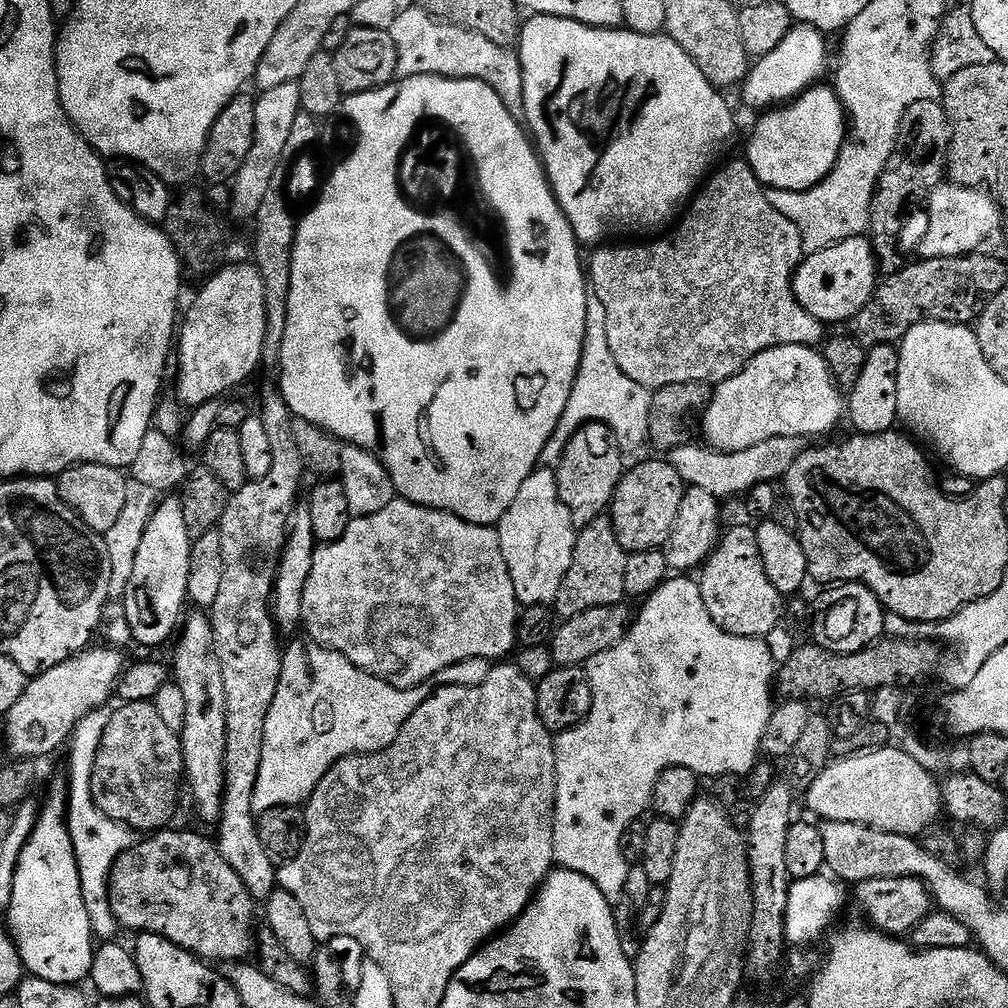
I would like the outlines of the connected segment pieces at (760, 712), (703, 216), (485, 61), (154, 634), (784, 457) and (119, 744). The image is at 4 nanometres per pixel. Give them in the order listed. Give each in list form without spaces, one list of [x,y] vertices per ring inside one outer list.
[[[676,574],[665,580],[658,591],[643,601],[644,609],[633,619],[622,642],[588,660],[586,671],[592,687],[592,709],[577,728],[572,728],[569,732],[561,732],[558,736],[556,817],[552,823],[554,861],[561,868],[574,870],[590,878],[590,882],[594,882],[594,886],[598,886],[598,890],[602,890],[602,894],[610,902],[615,902],[618,894],[622,894],[622,886],[626,886],[626,874],[630,867],[622,858],[620,849],[622,834],[626,826],[637,823],[641,819],[640,815],[646,810],[649,811],[654,786],[662,773],[668,768],[688,768],[701,778],[724,776],[727,772],[732,776],[740,776],[739,778],[747,777],[749,770],[755,766],[761,755],[762,734],[766,734],[766,722],[770,722],[770,714],[774,707],[774,677],[778,671],[778,665],[771,658],[767,639],[735,636],[718,627],[706,610],[706,602],[702,602],[699,583],[695,579],[688,579],[692,578],[684,574]]]
[[[747,159],[732,160],[724,169],[722,168],[713,171],[707,177],[706,183],[699,189],[698,195],[687,205],[682,219],[675,225],[677,228],[673,236],[668,236],[665,240],[653,239],[651,242],[628,242],[625,243],[628,244],[625,248],[600,246],[593,251],[596,253],[593,254],[592,261],[589,264],[587,261],[586,264],[586,272],[590,277],[590,288],[594,293],[595,303],[597,300],[601,310],[604,311],[604,336],[608,339],[608,352],[612,355],[613,362],[620,367],[617,368],[619,375],[630,378],[634,383],[646,386],[649,390],[655,390],[662,386],[678,386],[679,384],[715,386],[734,378],[734,374],[741,372],[755,356],[766,350],[777,348],[783,344],[816,346],[825,339],[825,325],[814,319],[802,307],[792,289],[792,276],[806,255],[798,226],[794,226],[794,222],[790,222],[790,218],[778,214],[778,210],[774,210],[774,206],[770,206],[765,189],[761,185],[760,179],[754,174],[752,167],[748,165]]]
[[[412,6],[400,11],[391,33],[398,50],[397,77],[445,76],[451,80],[477,80],[498,94],[513,120],[524,120],[522,66],[515,51],[499,48],[494,42],[482,38],[482,34],[446,24]]]
[[[165,495],[157,503],[142,534],[142,546],[138,546],[138,558],[134,558],[134,574],[130,574],[130,582],[122,597],[122,616],[129,623],[135,643],[156,648],[173,639],[186,612],[184,604],[188,600],[192,542],[186,530],[186,518],[182,518],[179,495]]]
[[[791,436],[770,438],[766,442],[758,442],[746,450],[737,452],[717,452],[716,449],[697,442],[696,445],[683,444],[669,453],[668,461],[674,466],[679,477],[691,488],[706,490],[706,494],[723,498],[745,494],[759,484],[771,484],[783,481],[790,466],[798,455],[797,441]]]
[[[139,700],[133,704],[124,702],[119,705],[121,708],[117,712],[113,711],[108,718],[108,725],[100,739],[100,745],[96,747],[96,757],[94,758],[94,770],[92,771],[92,797],[96,803],[96,808],[102,810],[102,814],[106,814],[106,818],[110,818],[114,822],[124,824],[133,833],[139,834],[155,834],[161,830],[167,829],[168,824],[176,816],[176,803],[180,800],[180,788],[182,792],[182,781],[184,775],[184,751],[182,750],[182,742],[179,735],[170,730],[170,726],[166,726],[166,721],[159,716],[155,703],[147,700]]]

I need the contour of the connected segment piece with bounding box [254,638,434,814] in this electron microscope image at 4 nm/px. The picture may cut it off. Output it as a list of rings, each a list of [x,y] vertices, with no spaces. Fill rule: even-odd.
[[[307,638],[294,641],[289,648],[287,645],[283,649],[283,654],[284,669],[282,670],[282,678],[278,682],[278,694],[274,694],[274,706],[270,706],[270,714],[266,714],[262,766],[258,766],[258,786],[254,786],[254,812],[257,814],[271,808],[290,808],[303,805],[314,794],[318,782],[322,782],[324,775],[342,758],[386,750],[394,742],[394,738],[398,738],[398,734],[402,730],[402,726],[406,726],[410,714],[414,714],[414,710],[418,710],[418,706],[422,706],[424,700],[429,700],[434,691],[431,683],[421,684],[419,688],[395,688],[390,686],[386,681],[372,676],[369,672],[364,672],[358,666],[354,666],[354,662],[350,662],[342,654],[338,654],[329,648],[323,648],[321,644],[316,644]]]

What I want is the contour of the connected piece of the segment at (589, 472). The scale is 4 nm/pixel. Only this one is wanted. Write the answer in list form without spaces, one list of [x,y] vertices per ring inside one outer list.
[[[603,422],[585,424],[576,431],[574,438],[570,438],[564,456],[554,471],[558,482],[558,494],[570,510],[570,518],[577,530],[609,511],[612,495],[616,493],[620,477],[626,471],[623,458],[625,459],[620,443]]]

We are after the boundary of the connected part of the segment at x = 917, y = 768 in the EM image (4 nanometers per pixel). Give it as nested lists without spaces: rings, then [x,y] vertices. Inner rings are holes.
[[[889,746],[873,752],[860,752],[856,756],[833,759],[807,790],[806,799],[809,810],[820,816],[821,821],[850,822],[890,834],[920,838],[937,823],[935,820],[944,812],[942,784],[932,776],[935,775],[929,769],[923,768],[902,749]]]

